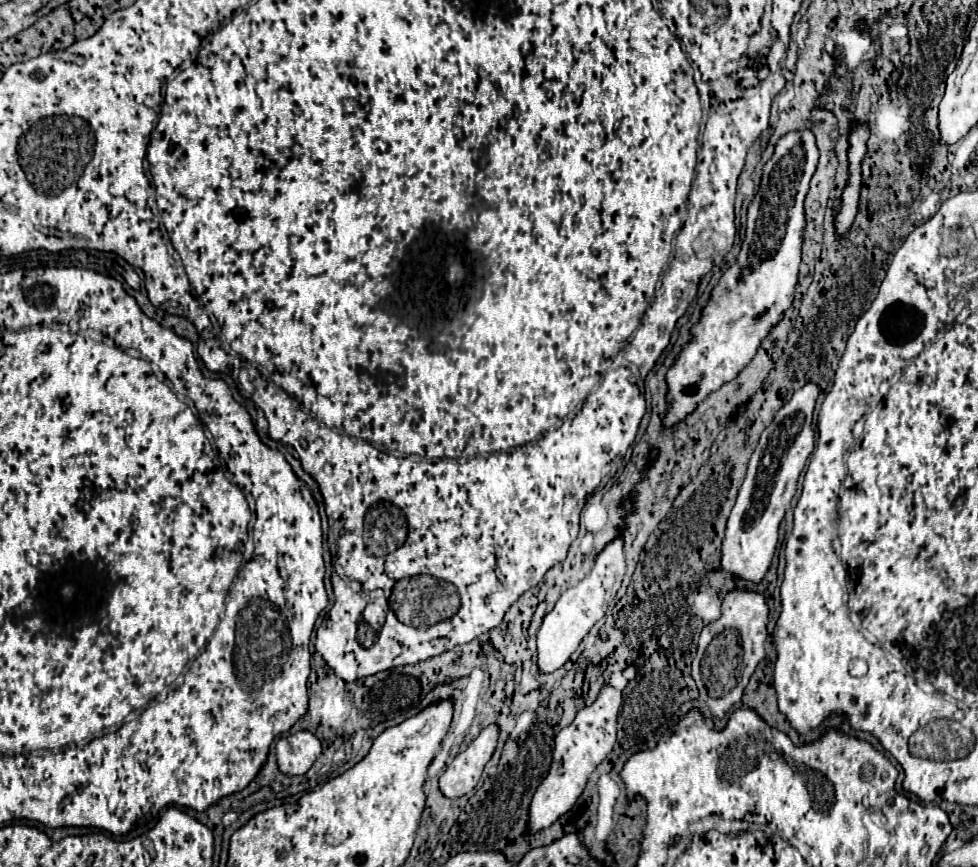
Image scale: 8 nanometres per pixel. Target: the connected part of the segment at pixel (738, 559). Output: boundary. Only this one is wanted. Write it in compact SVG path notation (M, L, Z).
M806 383L794 393L794 397L776 413L772 425L768 425L748 461L746 479L738 491L736 505L728 517L720 565L736 579L760 583L770 569L772 557L778 545L778 525L796 493L798 477L814 449L812 413L818 397L818 387Z

